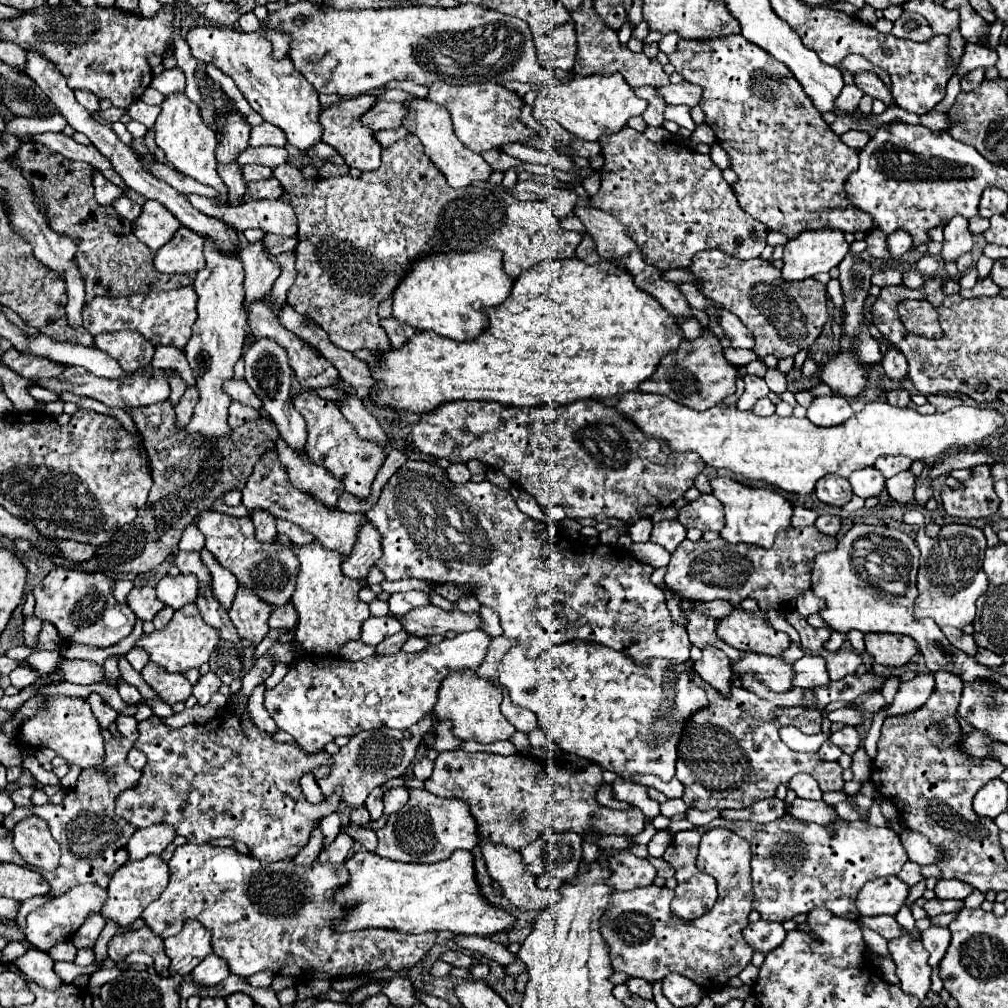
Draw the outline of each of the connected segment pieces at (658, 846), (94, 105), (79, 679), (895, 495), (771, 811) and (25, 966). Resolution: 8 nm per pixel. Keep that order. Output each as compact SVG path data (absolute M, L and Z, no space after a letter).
M659 831L659 833L651 839L651 843L647 845L647 847L649 847L649 855L653 855L653 857L663 857L663 853L665 853L665 849L667 849L669 843L671 843L669 833L667 833L667 831Z
M73 91L75 93L75 99L91 113L91 115L95 115L97 111L99 111L99 99L91 93L91 91Z
M61 659L59 671L65 677L65 681L79 683L79 685L93 685L93 683L103 683L105 673L103 667L91 661L81 661L81 659Z
M903 471L903 473L895 475L895 477L889 477L885 481L885 489L887 489L887 493L889 493L889 497L893 501L897 501L901 505L907 505L913 499L915 481L917 481L917 477L913 477L911 471Z
M771 797L771 799L761 799L759 803L739 809L739 811L723 811L725 819L741 819L741 821L755 821L755 823L771 823L787 813L785 801Z
M31 947L23 957L15 959L13 965L21 973L25 973L27 979L35 981L37 985L41 985L45 989L55 989L55 987L61 985L59 977L53 971L53 959L47 953L39 951L39 949L33 949Z

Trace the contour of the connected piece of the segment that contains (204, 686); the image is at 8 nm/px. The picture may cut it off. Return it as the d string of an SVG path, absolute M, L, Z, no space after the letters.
M209 671L207 675L203 675L203 677L197 681L197 685L195 685L195 689L193 689L193 695L197 697L197 703L199 703L199 705L207 705L209 699L211 699L211 695L213 695L219 687L221 687L221 679L219 679L213 671Z

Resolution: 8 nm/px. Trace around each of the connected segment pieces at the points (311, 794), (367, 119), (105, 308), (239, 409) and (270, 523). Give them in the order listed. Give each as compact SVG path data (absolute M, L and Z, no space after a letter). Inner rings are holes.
M311 773L303 775L301 787L303 787L305 797L307 797L311 803L321 803L321 801L323 801L323 793L321 793L321 789L319 789L319 785L317 785L317 781L315 781L315 777L313 777Z
M379 101L367 115L363 117L363 123L367 123L373 131L381 129L397 129L401 127L401 121L407 115L407 107L403 103L391 103L391 101Z
M179 287L173 291L147 291L131 293L127 297L93 297L83 307L83 327L95 337L105 331L131 329L139 331L153 345L173 345L183 349L191 337L195 323L195 291L191 287Z
M231 403L229 407L229 427L239 427L243 425L245 421L251 421L251 419L257 419L259 417L259 411L255 411L253 407L247 407L247 405L241 405L241 403Z
M257 509L257 511L253 511L251 513L251 519L253 519L253 523L255 523L255 531L257 531L257 537L261 539L261 541L273 541L275 537L277 537L277 529L275 529L275 517L269 513L269 511L265 511L265 509Z

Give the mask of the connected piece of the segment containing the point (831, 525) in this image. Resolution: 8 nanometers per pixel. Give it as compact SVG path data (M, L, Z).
M821 515L821 517L817 519L815 527L817 527L823 535L835 537L835 535L839 533L839 529L841 529L841 519L837 519L837 517L833 517L833 515Z

